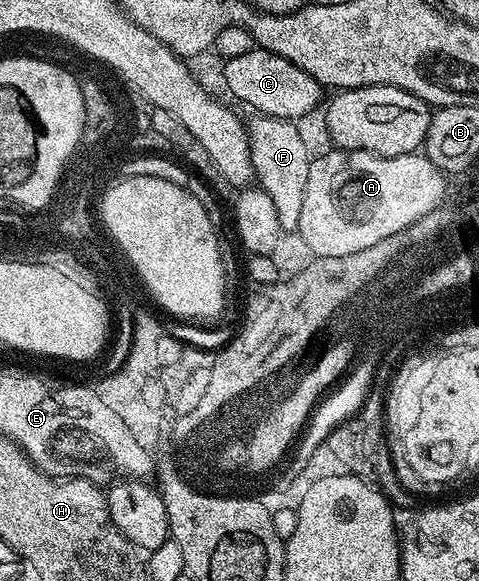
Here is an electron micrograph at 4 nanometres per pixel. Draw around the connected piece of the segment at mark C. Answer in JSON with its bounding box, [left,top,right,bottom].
[224,49,322,121]

